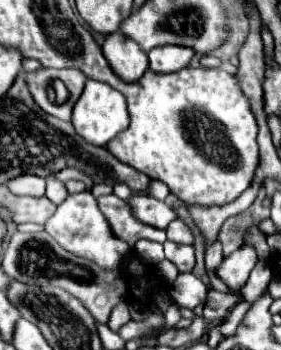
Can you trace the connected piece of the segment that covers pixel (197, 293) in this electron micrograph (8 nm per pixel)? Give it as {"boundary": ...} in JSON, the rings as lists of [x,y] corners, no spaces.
{"boundary":[[[180,274],[170,288],[170,296],[182,308],[196,308],[206,300],[208,288],[194,274]]]}

